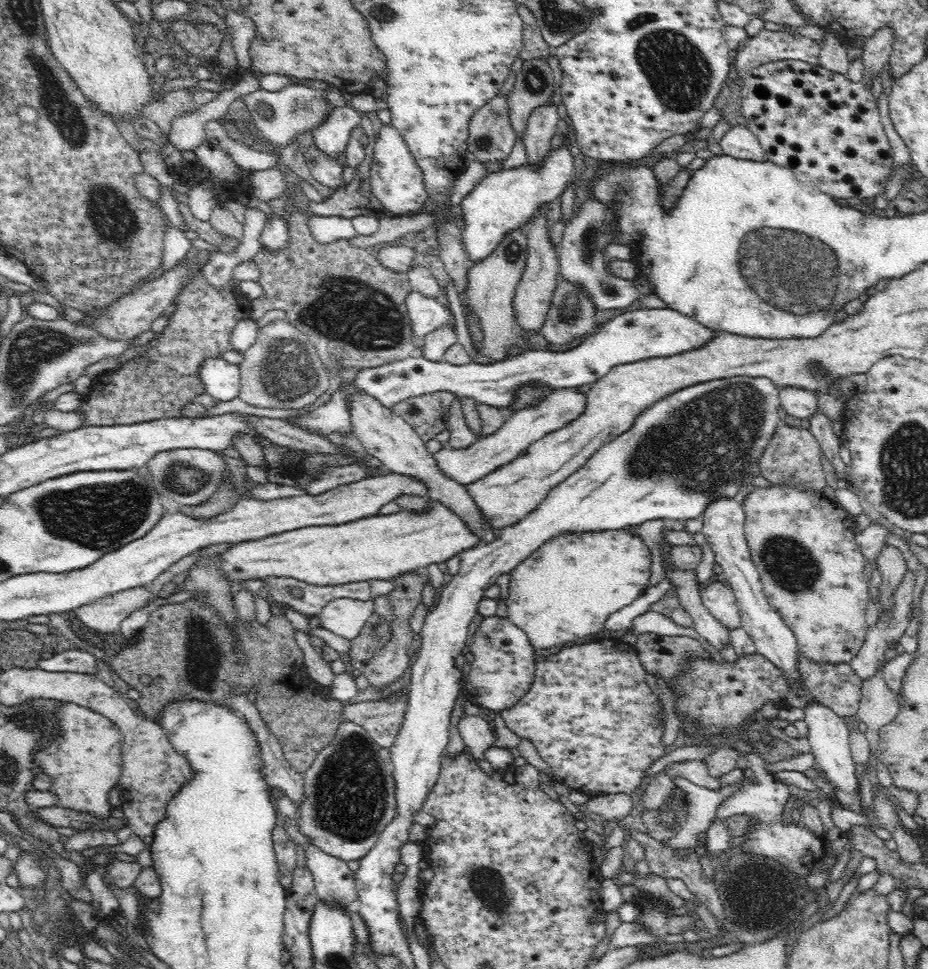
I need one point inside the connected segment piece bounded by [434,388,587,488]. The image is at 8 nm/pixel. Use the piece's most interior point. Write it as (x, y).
(523, 428)

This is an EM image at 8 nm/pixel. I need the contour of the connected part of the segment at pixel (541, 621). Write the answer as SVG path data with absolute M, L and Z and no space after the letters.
M627 531L564 532L535 550L522 566L511 574L506 600L508 619L521 628L536 649L548 650L562 643L579 643L599 636L612 614L628 607L643 593L648 596L652 553L640 537Z

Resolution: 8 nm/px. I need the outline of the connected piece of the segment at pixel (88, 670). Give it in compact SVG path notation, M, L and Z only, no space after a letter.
M58 651L50 659L40 659L38 668L46 672L74 672L94 677L100 673L97 658L84 651Z

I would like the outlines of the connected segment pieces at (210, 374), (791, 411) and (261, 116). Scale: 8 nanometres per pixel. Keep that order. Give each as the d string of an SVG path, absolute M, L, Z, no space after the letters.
M207 358L200 367L200 380L206 388L206 394L217 401L230 401L239 397L241 374L239 365L222 359Z
M781 387L781 406L785 414L801 419L811 419L820 411L817 392L800 387Z
M292 87L282 92L267 92L260 90L254 94L248 94L242 102L252 113L255 125L260 133L268 138L270 144L286 146L292 140L296 140L300 134L319 127L329 116L332 106L326 102L326 96L318 90L311 88Z

